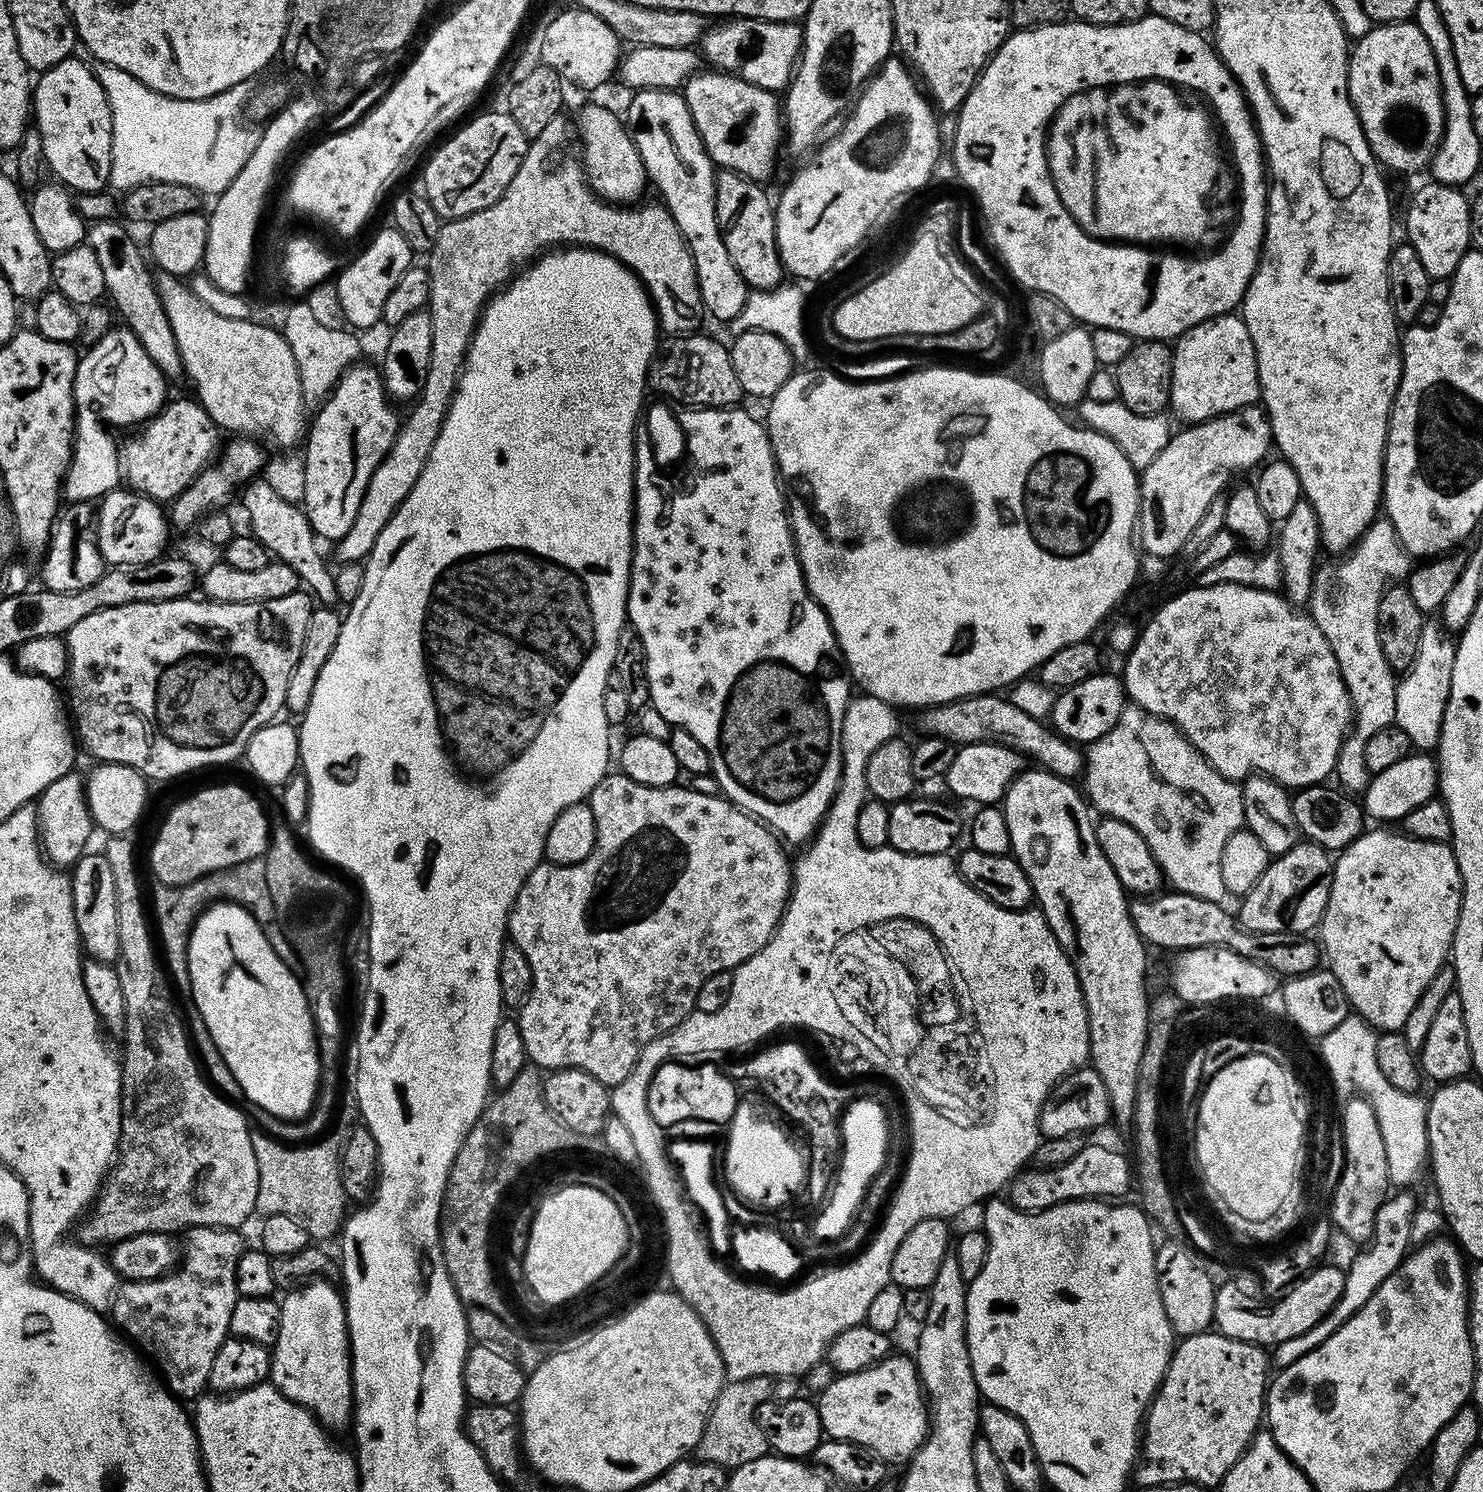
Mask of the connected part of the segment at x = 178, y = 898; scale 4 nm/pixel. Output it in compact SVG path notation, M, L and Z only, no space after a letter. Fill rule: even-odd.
M263 856L250 858L246 862L238 862L238 866L230 866L212 872L189 884L173 886L157 883L155 887L156 889L152 892L152 900L150 896L150 908L151 911L152 908L156 911L154 928L158 933L159 947L162 949L162 960L163 963L164 960L168 963L168 972L172 975L173 982L184 991L184 994L192 991L190 970L188 969L188 939L192 933L192 927L196 925L196 920L200 917L201 912L208 905L217 902L241 904L260 923L260 929L266 934L270 946L274 946L278 958L282 958L282 962L286 962L288 967L293 970L301 967L302 962L296 957L290 936L280 929L280 924L276 921L278 910L274 906L274 898L270 898L270 886L266 886L266 862Z

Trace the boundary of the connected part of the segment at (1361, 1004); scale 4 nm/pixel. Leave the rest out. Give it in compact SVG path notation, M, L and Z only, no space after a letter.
M1388 826L1373 828L1373 832L1361 832L1349 848L1335 857L1330 902L1318 925L1318 940L1327 967L1346 990L1349 1009L1373 1029L1398 1032L1434 974L1449 959L1460 917L1460 871L1448 844L1419 840L1400 830L1391 832Z

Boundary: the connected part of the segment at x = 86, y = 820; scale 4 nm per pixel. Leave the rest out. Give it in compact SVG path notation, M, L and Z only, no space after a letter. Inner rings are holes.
M79 771L68 772L58 782L50 782L46 790L38 797L38 823L40 825L40 842L42 851L49 861L56 866L72 866L81 856L85 855L86 847L84 843L91 838L94 833L92 815L88 809L88 798L86 795L86 780L83 775L79 776Z

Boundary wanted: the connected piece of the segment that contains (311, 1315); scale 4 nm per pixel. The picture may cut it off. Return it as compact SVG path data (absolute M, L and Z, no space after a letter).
M312 1278L307 1282L301 1283L299 1286L291 1289L287 1293L285 1300L279 1301L280 1306L280 1325L278 1326L278 1338L275 1344L271 1345L272 1353L272 1375L270 1383L280 1391L286 1398L290 1398L295 1404L300 1404L307 1412L311 1412L325 1429L332 1428L347 1429L352 1422L352 1347L348 1345L348 1312L344 1308L344 1297L334 1285L328 1281L328 1278Z

